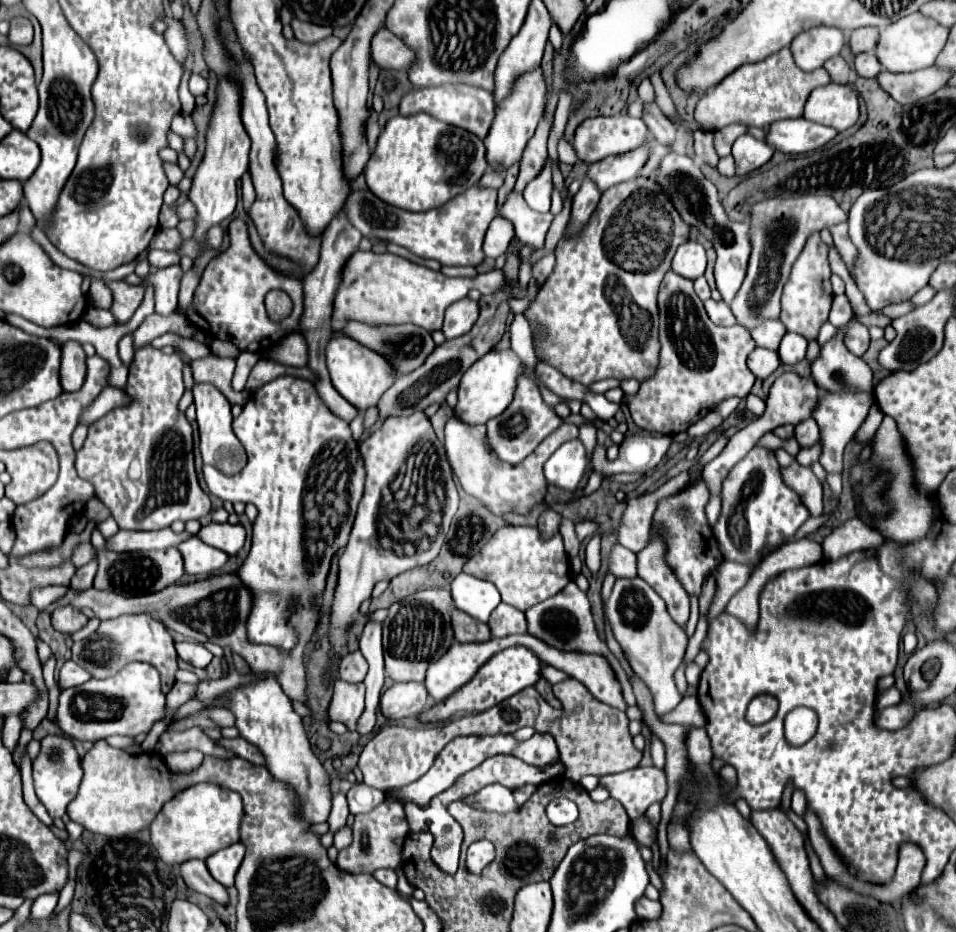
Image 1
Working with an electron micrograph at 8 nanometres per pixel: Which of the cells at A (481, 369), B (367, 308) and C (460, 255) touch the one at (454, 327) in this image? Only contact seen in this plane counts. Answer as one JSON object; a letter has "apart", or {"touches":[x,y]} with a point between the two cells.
{"A":"apart","B":{"touches":[448,307]},"C":"apart"}

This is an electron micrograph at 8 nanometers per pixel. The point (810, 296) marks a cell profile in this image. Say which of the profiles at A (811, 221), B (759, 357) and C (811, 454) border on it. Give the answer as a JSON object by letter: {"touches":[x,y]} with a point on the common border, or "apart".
{"A":{"touches":[790,272]},"B":"apart","C":"apart"}

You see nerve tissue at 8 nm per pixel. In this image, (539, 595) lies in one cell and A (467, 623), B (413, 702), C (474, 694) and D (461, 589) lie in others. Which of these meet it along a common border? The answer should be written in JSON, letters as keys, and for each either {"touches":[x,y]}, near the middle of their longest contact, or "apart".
{"A":"apart","B":"apart","C":"apart","D":{"touches":[485,579]}}

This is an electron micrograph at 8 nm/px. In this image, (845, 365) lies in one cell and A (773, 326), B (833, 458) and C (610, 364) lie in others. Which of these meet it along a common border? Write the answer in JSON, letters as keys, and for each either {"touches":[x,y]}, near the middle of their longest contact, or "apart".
{"A":"apart","B":{"touches":[848,389]},"C":"apart"}

